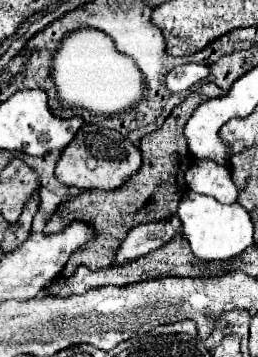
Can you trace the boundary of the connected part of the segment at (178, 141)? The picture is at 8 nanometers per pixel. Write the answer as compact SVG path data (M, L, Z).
M210 81L202 83L194 93L190 93L188 99L184 99L178 107L172 109L172 113L166 117L166 121L160 129L144 135L140 139L142 167L122 187L118 187L114 191L102 191L102 189L80 191L78 197L68 199L58 205L58 209L54 211L54 215L50 217L50 221L44 227L46 233L62 231L62 227L66 227L66 223L70 223L74 219L84 219L88 223L94 223L94 227L98 227L98 239L94 239L94 243L86 243L86 247L82 247L84 253L78 251L78 255L74 255L74 259L70 259L70 263L66 263L66 271L62 271L62 275L72 275L78 265L86 265L92 271L98 267L108 267L114 261L114 255L118 253L118 247L122 245L122 241L130 229L134 229L136 225L142 225L142 223L168 219L170 215L176 213L176 207L178 207L182 195L186 195L184 173L192 165L192 159L188 157L188 151L186 151L186 139L184 139L182 129L186 125L186 119L192 115L192 111L202 101L206 101L210 97L222 97L222 93L224 91L218 85L214 85Z

